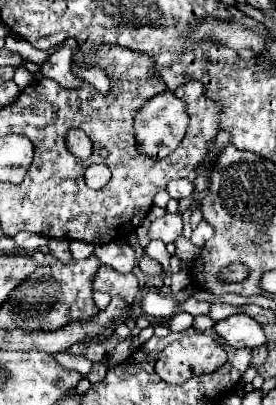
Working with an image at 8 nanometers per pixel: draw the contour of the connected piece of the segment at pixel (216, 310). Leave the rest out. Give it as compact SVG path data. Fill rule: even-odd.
M213 303L211 311L209 311L209 315L211 315L215 321L227 319L227 317L231 317L231 315L237 315L237 313L241 313L239 307L235 307L235 305L223 305L223 303Z

